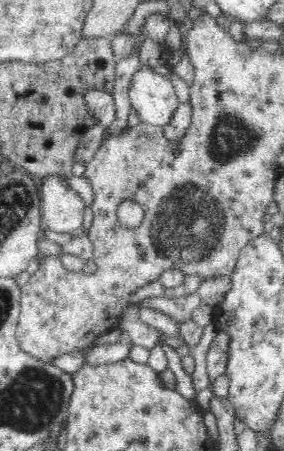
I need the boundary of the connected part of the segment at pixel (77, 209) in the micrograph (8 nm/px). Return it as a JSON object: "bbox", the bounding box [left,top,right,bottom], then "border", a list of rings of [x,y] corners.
{"bbox":[40,176,86,234],"border":[[[48,176],[41,182],[40,207],[43,226],[58,234],[72,234],[82,225],[86,203],[59,178]]]}

